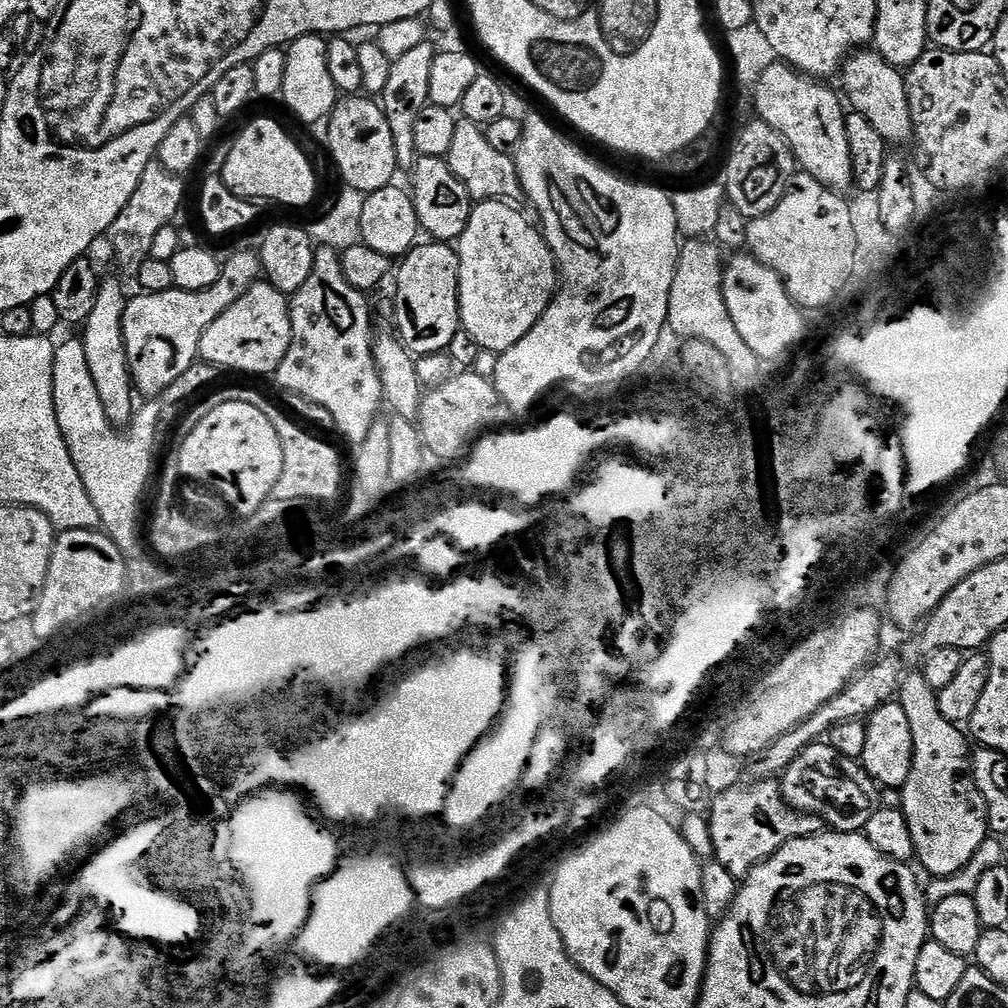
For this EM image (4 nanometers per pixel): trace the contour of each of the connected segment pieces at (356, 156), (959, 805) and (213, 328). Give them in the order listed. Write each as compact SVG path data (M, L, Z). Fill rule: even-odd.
M357 94L341 99L326 121L331 162L341 163L348 180L355 184L353 193L367 194L389 187L398 173L394 154L394 134L386 122L383 107L375 99Z
M922 674L909 675L898 693L898 702L902 710L906 710L910 734L914 738L910 778L906 778L902 789L902 811L913 838L915 859L920 860L919 867L924 867L929 877L953 876L974 858L974 854L978 854L982 842L990 836L988 803L986 798L982 798L976 780L972 777L972 752L968 748L970 740L961 725L944 717L937 689L932 688Z
M258 282L250 286L250 290L246 290L246 294L242 294L242 298L234 302L234 306L230 306L230 310L218 314L218 318L214 318L210 326L206 326L206 334L202 334L200 343L199 359L203 363L213 364L218 370L229 368L232 372L249 372L252 376L271 377L278 370L282 358L286 358L291 341L292 310L289 297L279 292L272 284Z

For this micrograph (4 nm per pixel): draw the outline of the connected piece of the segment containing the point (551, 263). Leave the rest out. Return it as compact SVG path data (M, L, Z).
M481 200L455 245L460 259L460 323L485 353L499 354L522 342L558 291L558 265L552 247L544 241L543 231L524 214L503 200Z

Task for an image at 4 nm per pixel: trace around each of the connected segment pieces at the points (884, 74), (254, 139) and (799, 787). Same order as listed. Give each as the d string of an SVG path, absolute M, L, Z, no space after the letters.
M860 50L843 65L842 76L843 72L843 95L846 100L848 95L847 103L851 111L862 114L862 118L866 118L866 122L870 122L870 126L874 126L874 130L878 130L878 134L882 134L893 145L913 139L912 111L904 85L906 76L901 69L885 62L874 50Z
M252 120L240 132L224 160L224 185L245 200L273 200L288 208L304 208L318 195L318 172L308 156L276 120Z
M817 742L804 749L804 753L782 774L780 789L796 812L811 812L820 817L829 829L837 832L860 832L881 807L880 794L872 775L864 769L860 760L852 760L846 754L834 750L827 742Z

